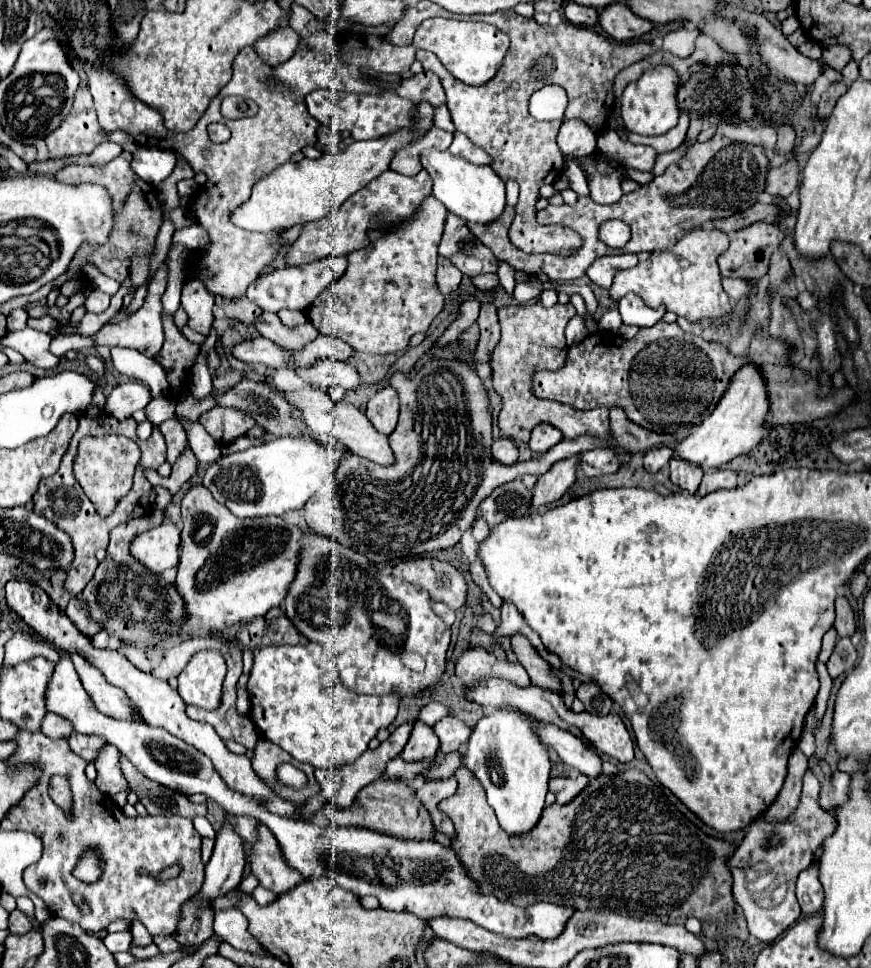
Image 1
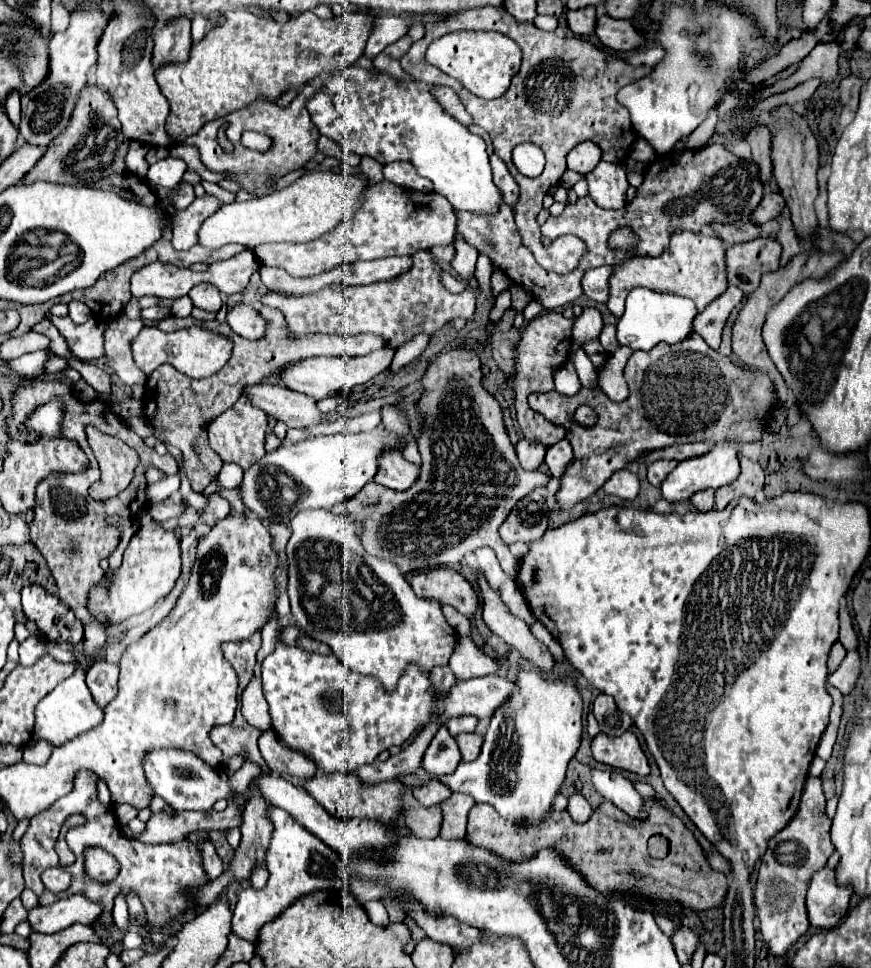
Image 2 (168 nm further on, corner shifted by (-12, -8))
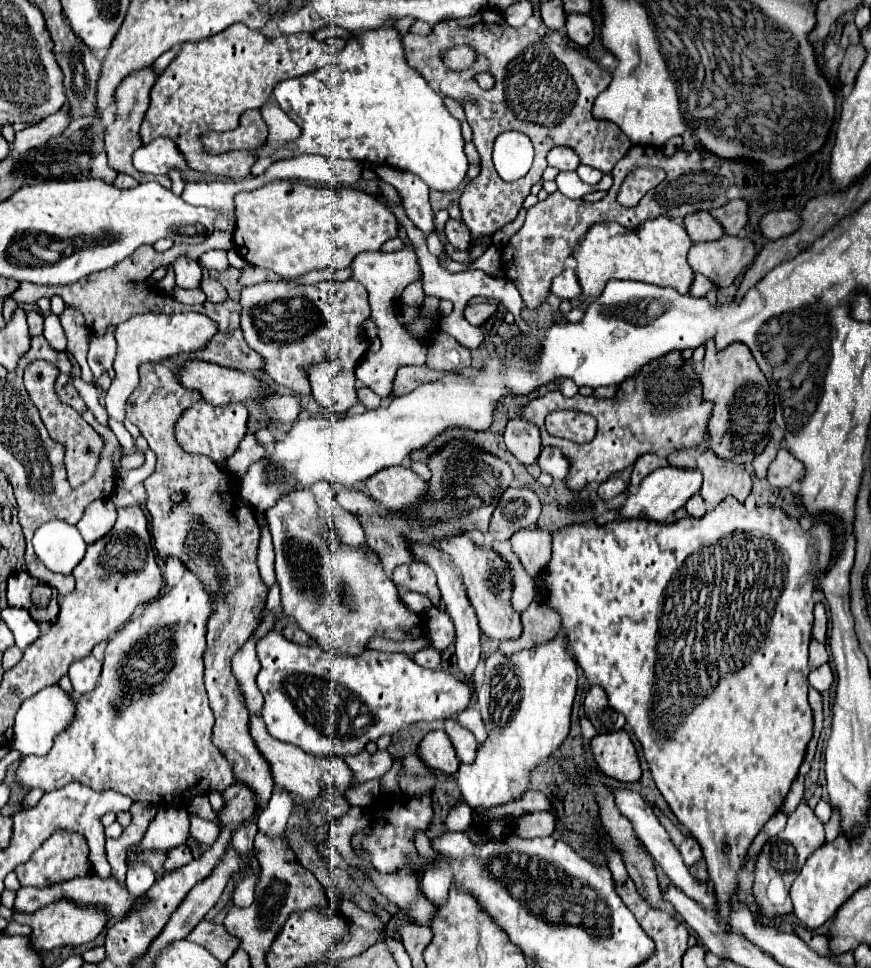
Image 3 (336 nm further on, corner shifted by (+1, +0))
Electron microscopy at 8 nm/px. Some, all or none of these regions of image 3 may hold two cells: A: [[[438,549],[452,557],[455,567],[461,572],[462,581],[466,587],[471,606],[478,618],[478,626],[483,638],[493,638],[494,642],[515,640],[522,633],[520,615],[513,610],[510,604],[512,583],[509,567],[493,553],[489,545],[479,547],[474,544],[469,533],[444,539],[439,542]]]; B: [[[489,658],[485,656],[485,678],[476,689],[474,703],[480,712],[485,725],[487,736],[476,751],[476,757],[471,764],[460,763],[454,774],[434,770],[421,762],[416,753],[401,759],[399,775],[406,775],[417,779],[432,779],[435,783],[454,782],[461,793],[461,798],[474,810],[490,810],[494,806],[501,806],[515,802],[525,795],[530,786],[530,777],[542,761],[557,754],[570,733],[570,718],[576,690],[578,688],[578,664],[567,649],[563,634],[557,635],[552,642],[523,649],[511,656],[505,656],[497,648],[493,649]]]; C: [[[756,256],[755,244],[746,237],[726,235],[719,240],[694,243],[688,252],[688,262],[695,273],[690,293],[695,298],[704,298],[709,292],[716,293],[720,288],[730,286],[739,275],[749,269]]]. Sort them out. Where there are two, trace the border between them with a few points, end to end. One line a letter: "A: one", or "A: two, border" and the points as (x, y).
A: one
B: one
C: two, border (695, 273), (708, 277), (720, 287)

